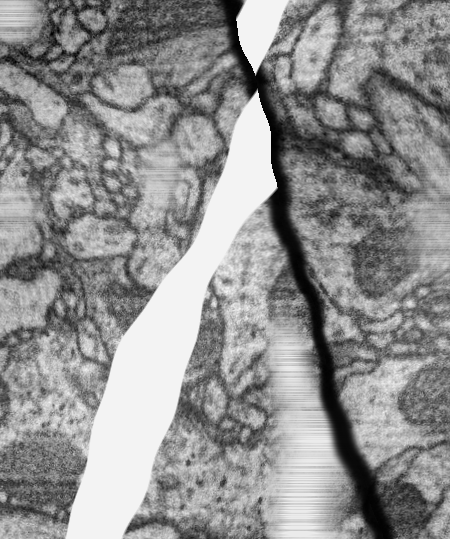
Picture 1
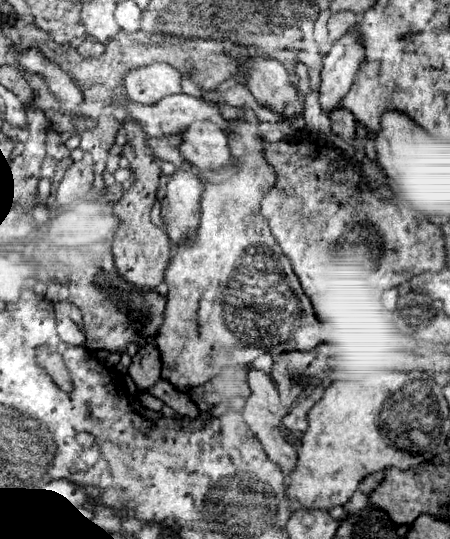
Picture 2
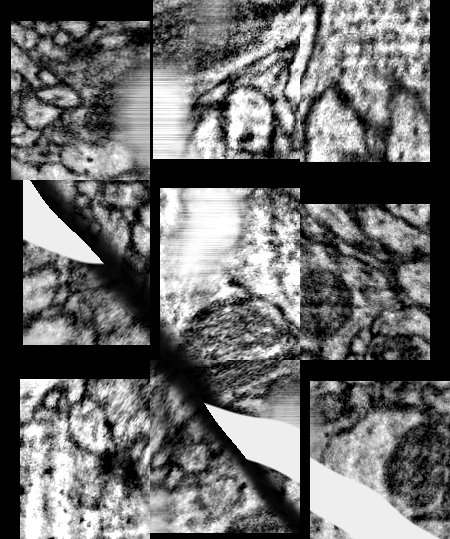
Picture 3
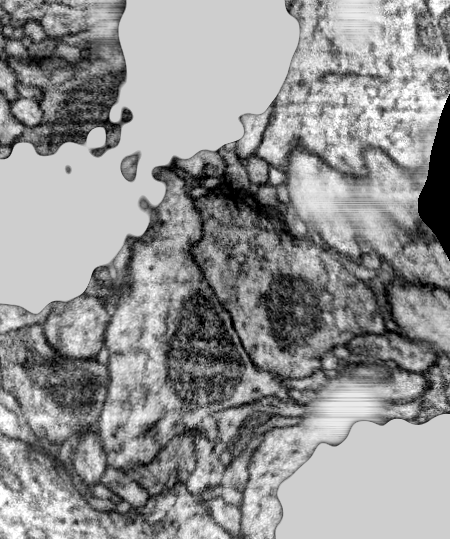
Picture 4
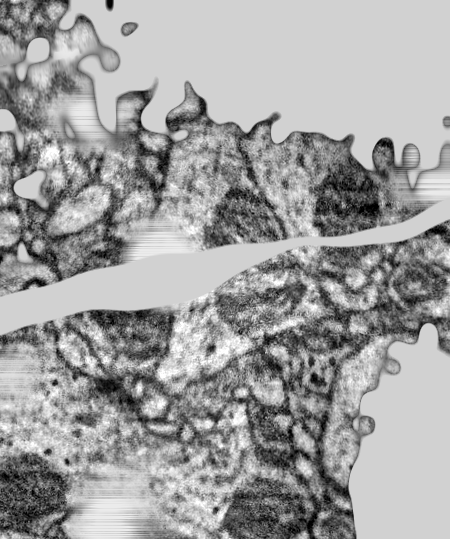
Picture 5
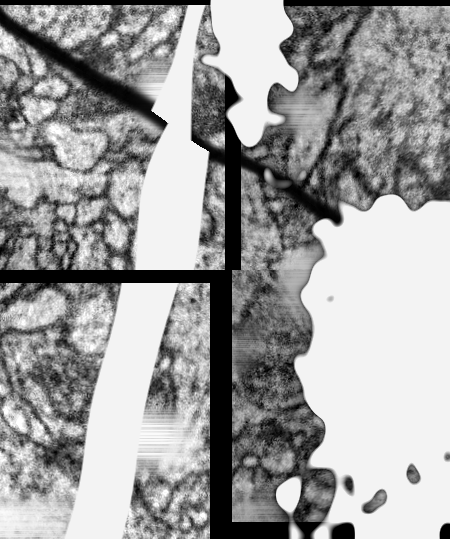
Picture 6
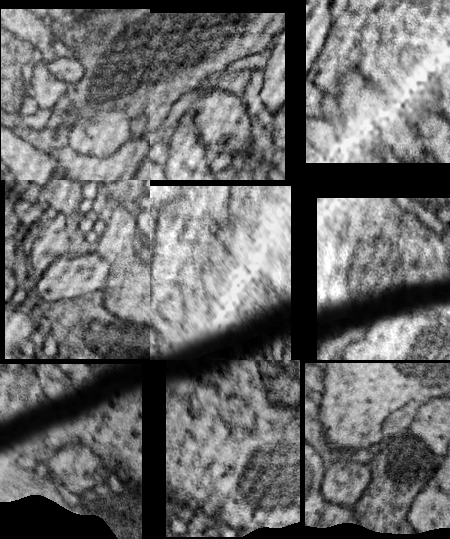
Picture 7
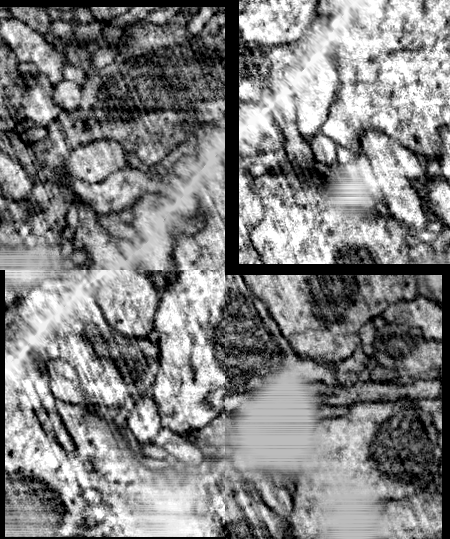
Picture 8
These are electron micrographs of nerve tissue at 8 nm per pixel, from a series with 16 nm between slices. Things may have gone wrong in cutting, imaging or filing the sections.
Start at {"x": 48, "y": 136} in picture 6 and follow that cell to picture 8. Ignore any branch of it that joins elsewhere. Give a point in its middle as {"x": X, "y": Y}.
{"x": 93, "y": 163}

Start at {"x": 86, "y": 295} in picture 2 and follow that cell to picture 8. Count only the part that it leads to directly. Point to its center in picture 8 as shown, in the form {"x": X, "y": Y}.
{"x": 111, "y": 368}

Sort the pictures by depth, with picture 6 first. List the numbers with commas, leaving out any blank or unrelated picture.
6, 5, 3, 7, 1, 4, 8, 2

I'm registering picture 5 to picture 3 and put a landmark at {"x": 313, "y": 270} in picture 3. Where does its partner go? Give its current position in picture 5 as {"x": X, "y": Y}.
{"x": 344, "y": 165}

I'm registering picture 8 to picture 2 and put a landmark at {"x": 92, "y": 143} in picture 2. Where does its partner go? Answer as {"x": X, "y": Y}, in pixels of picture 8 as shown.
{"x": 45, "y": 228}

